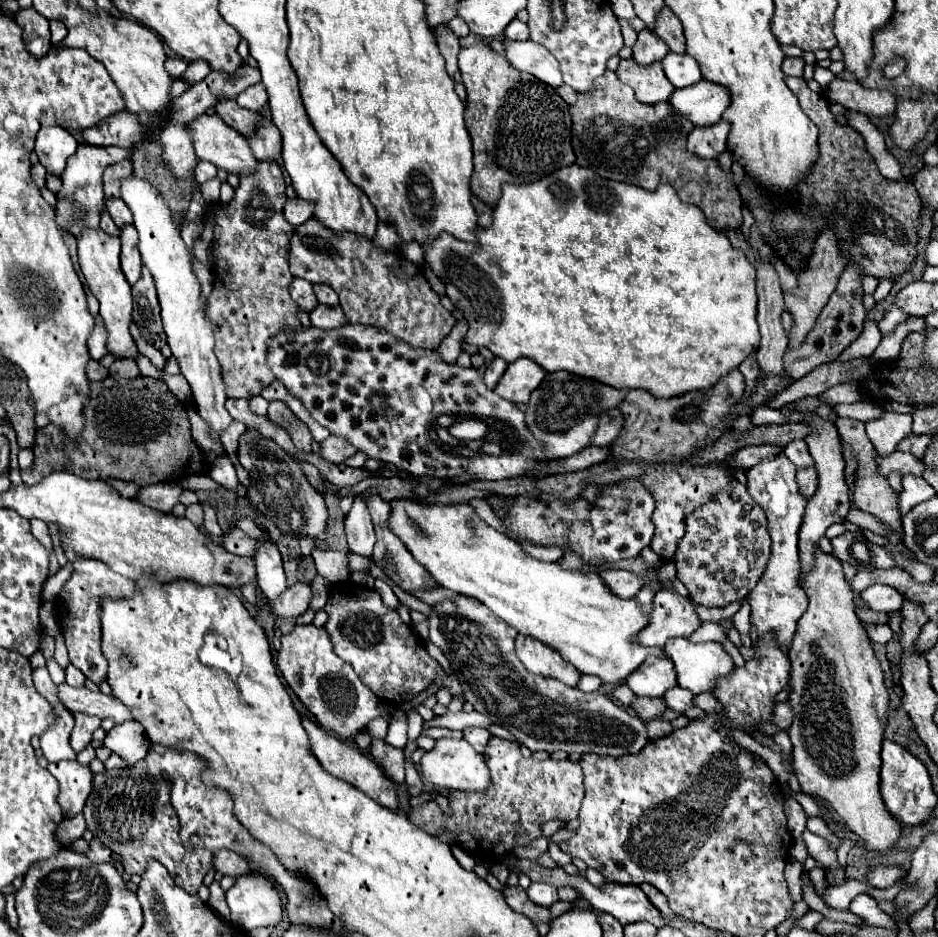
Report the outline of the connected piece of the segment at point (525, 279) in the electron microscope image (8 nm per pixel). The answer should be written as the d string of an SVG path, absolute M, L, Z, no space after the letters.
M571 164L571 166L565 166L561 170L557 170L555 174L551 176L545 176L537 182L531 182L531 184L503 184L503 194L497 202L497 206L493 208L493 224L489 228L477 228L475 232L477 236L477 242L463 242L463 240L457 240L455 236L437 236L433 238L433 242L425 244L423 250L425 250L425 262L429 264L429 268L435 272L435 276L445 284L447 288L447 298L465 314L465 320L469 322L469 332L465 334L465 342L467 344L475 344L475 346L485 346L489 348L495 356L503 358L505 362L515 362L517 358L525 356L525 358L531 358L535 360L539 366L543 366L547 372L557 372L557 370L567 370L567 372L573 372L577 376L585 376L585 378L595 378L599 382L605 382L609 386L615 386L615 388L643 388L643 390L649 390L661 398L671 398L671 396L681 396L685 392L691 392L691 390L701 390L701 388L709 388L713 384L717 384L717 380L721 376L725 376L727 372L731 372L733 368L737 368L747 356L751 356L757 348L759 348L759 328L757 328L757 322L755 322L755 316L757 316L757 294L755 294L755 268L747 262L745 254L741 250L735 250L729 242L729 238L725 236L725 232L719 232L719 230L713 230L707 222L705 222L705 216L701 214L701 210L697 210L697 206L691 206L687 202L683 202L675 188L669 186L669 184L661 184L657 186L655 192L649 192L645 188L639 188L639 186L633 186L633 184L623 184L623 182L615 182L611 180L611 186L609 186L609 180L601 178L597 172L589 170L589 168L583 168L579 164Z

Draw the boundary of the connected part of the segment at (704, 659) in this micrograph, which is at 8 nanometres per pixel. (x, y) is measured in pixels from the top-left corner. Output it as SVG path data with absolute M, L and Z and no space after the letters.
M671 638L665 644L669 652L679 686L691 690L693 694L713 692L717 678L729 674L735 664L727 650L717 642L689 642L687 638Z

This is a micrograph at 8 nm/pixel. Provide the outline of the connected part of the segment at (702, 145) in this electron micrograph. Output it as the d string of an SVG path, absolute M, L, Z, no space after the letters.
M719 120L711 126L697 126L687 140L689 152L701 156L701 158L717 158L721 152L727 150L727 134L729 134L729 122Z

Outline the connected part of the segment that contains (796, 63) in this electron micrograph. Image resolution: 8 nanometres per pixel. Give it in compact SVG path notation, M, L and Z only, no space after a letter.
M785 58L783 60L783 72L787 76L803 76L803 58Z

